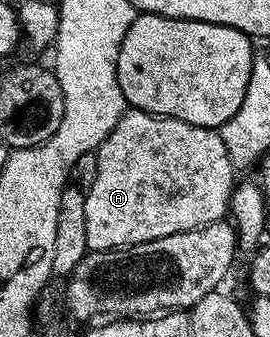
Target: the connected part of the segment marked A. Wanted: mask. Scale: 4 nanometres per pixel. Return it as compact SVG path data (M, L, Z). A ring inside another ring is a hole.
M128 110L120 118L120 122L116 122L112 134L108 134L108 138L104 138L104 142L99 146L97 154L99 170L97 171L96 182L93 182L90 187L85 189L86 201L84 202L87 246L91 252L111 252L113 248L131 248L133 244L152 242L156 238L168 238L168 234L180 234L188 230L203 228L204 225L221 220L227 215L230 207L230 194L233 192L236 183L236 173L232 162L228 158L228 150L224 150L224 142L215 129L192 126L188 122L177 120L171 116L153 116L147 112Z

